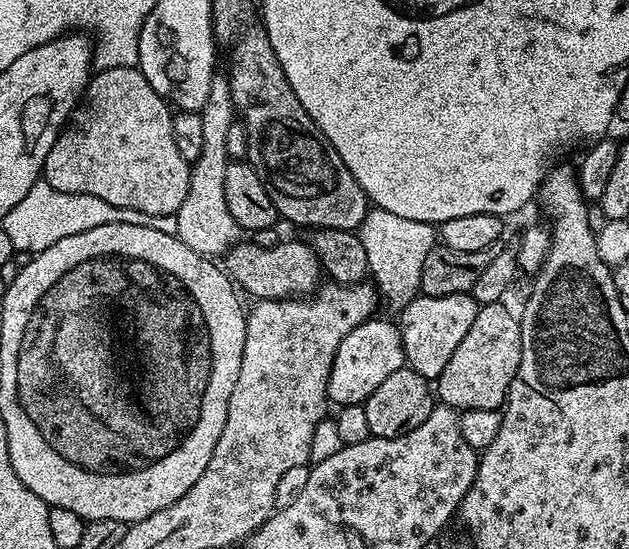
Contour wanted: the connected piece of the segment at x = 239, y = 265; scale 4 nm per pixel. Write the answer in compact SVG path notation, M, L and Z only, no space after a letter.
M288 238L281 239L272 248L251 242L238 242L228 249L222 264L233 285L241 293L249 292L256 300L303 298L316 291L321 283L320 276L322 277L322 269L311 243L304 241L303 244L300 240Z

